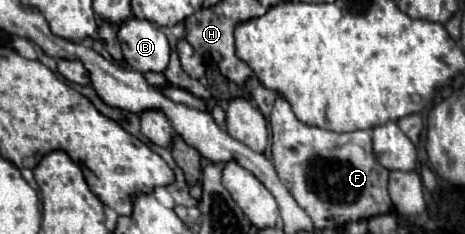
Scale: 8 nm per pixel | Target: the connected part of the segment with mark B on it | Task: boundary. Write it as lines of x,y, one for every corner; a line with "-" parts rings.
130,17
118,25
118,41
126,63
140,73
162,73
170,59
166,35
150,21

